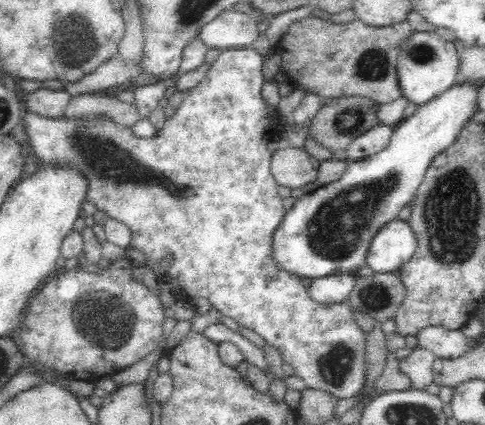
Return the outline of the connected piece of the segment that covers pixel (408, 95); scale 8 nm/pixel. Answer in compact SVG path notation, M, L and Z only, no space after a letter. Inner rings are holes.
M415 32L404 42L397 65L397 82L401 97L407 102L422 105L443 94L457 80L460 65L459 52L454 44L442 40L436 33Z

